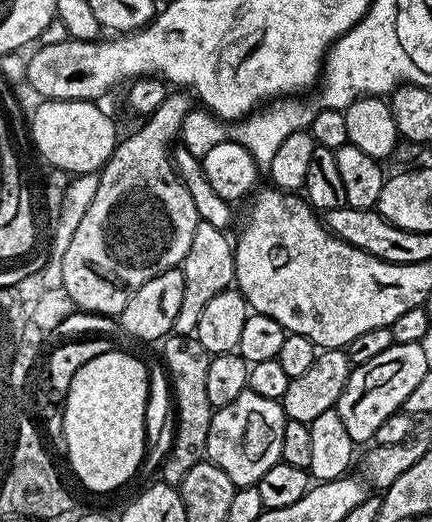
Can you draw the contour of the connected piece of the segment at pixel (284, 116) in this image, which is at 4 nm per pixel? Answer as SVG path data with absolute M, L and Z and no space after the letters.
M303 99L276 100L274 103L268 104L262 111L248 113L246 117L231 124L202 107L192 108L190 115L183 121L182 144L186 145L193 156L202 159L206 153L213 151L213 147L217 147L217 143L226 140L236 141L241 143L241 147L250 151L256 165L265 167L273 159L277 147L281 147L281 143L285 143L288 135L293 135L298 129L307 129L311 120L314 119L316 110L307 109L306 103L299 100Z

